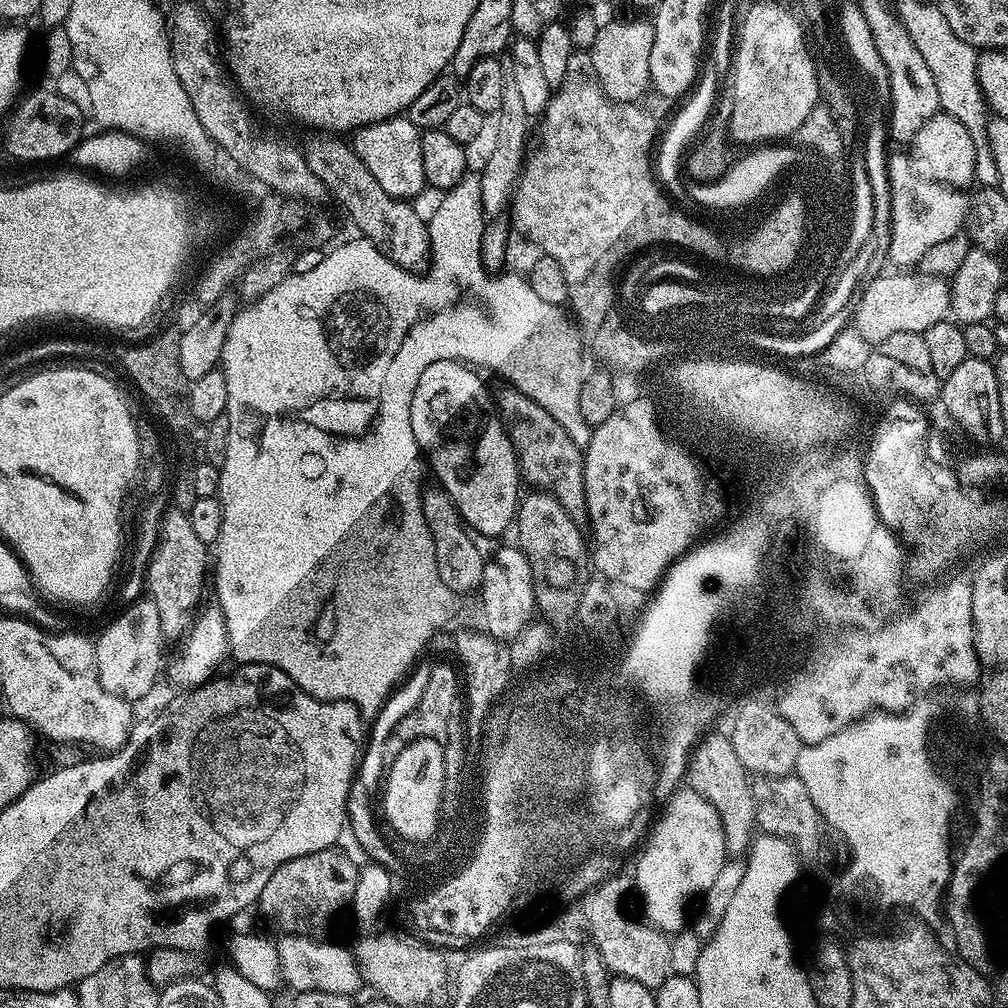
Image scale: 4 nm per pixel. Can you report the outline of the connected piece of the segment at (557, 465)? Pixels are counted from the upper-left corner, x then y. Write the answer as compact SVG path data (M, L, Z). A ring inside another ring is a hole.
M503 386L495 389L494 403L504 429L516 451L516 461L520 464L520 474L532 483L533 489L549 492L570 514L574 523L584 526L589 523L584 485L584 454L581 445L576 444L562 430L562 426L538 402L526 398L514 387Z

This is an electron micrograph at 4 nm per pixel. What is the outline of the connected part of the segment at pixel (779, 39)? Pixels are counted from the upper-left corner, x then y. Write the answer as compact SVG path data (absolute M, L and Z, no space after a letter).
M773 3L764 4L753 8L748 16L741 36L743 48L740 50L739 67L737 69L737 91L732 95L734 98L734 110L731 118L730 136L734 141L745 140L748 146L757 142L776 142L779 136L790 137L796 134L806 118L815 106L812 102L815 95L812 66L808 56L805 56L804 48L800 40L800 28L793 23L793 18L781 11Z

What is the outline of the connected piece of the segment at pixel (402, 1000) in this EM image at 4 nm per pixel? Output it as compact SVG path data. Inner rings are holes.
M379 932L361 935L364 937L354 945L355 962L360 968L363 983L372 987L377 997L397 1006L422 1004L443 986L447 976L449 979L450 968L448 972L444 965L445 953L439 947L425 943L420 938L407 940L392 932Z

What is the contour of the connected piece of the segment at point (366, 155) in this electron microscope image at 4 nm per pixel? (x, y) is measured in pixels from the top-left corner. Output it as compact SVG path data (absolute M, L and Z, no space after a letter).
M401 114L355 129L350 143L358 158L366 162L370 174L378 178L378 186L382 186L386 194L397 198L413 198L412 196L418 195L426 188L422 170L421 135L421 129L416 128L407 115Z

